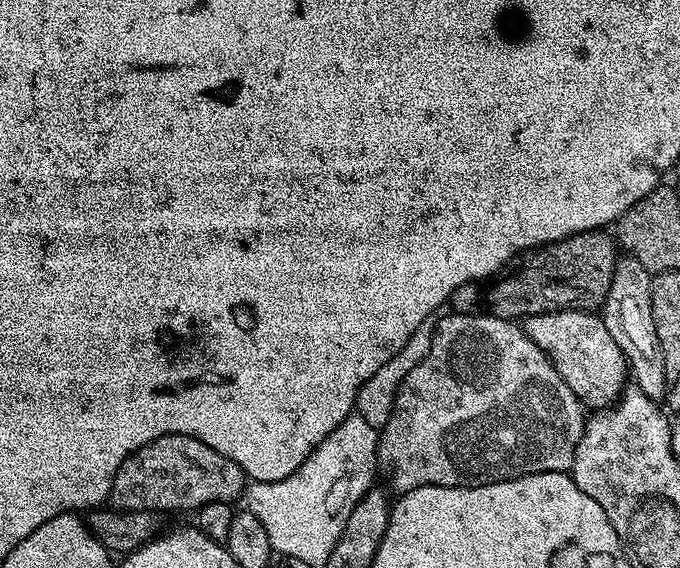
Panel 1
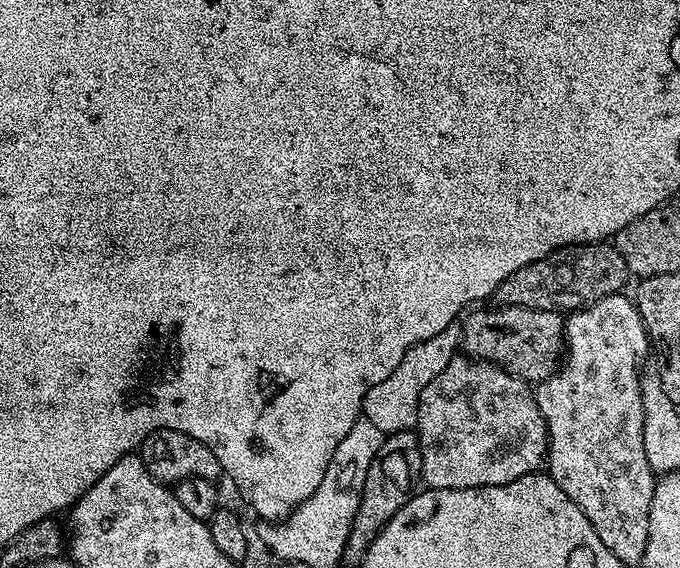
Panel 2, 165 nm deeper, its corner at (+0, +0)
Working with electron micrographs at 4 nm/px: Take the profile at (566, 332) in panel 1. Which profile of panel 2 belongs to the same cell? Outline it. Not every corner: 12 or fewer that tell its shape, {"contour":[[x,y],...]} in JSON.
{"contour":[[491,307],[463,317],[463,351],[525,382],[552,375],[561,317]]}

